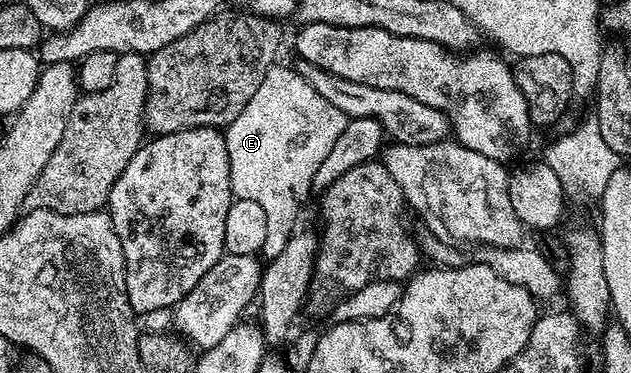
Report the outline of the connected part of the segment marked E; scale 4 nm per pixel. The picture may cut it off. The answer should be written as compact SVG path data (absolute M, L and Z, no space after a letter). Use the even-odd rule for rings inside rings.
M275 64L268 68L264 81L248 104L244 104L244 112L232 120L232 124L225 127L226 147L230 161L230 192L235 199L252 200L260 204L265 211L267 225L267 239L260 251L263 259L269 260L280 256L288 244L291 234L295 233L298 222L298 213L302 210L302 201L312 194L316 168L328 160L328 152L336 145L340 132L344 132L348 119L340 108L328 104L304 76L300 76L297 69L290 70L283 64Z

